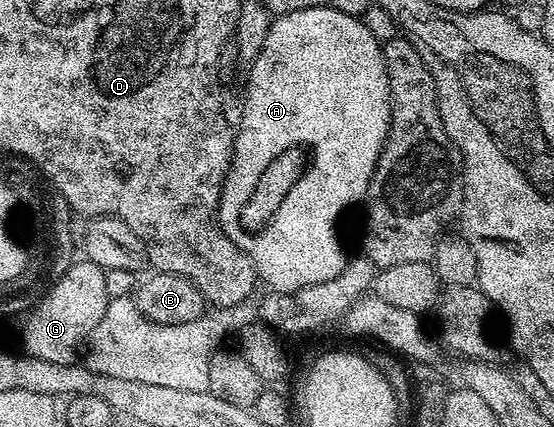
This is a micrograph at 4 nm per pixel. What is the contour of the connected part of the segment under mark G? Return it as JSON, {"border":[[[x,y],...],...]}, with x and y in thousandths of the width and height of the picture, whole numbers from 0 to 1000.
{"border":[[[159,611],[128,618],[125,639],[96,667],[88,700],[70,710],[74,726],[54,749],[52,768],[45,766],[34,778],[34,785],[47,792],[56,824],[81,841],[103,843],[105,855],[134,848],[132,820],[159,796],[171,761],[186,752],[186,733],[193,733],[199,696],[190,637],[188,625]]]}

